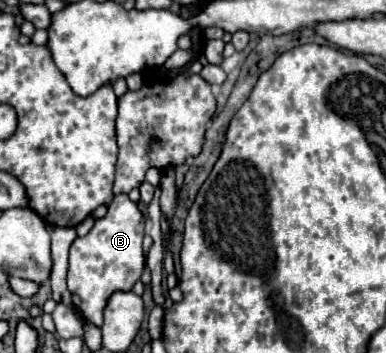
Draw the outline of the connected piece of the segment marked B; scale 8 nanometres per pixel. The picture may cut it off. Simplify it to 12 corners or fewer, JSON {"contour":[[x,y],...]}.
{"contour":[[126,194],[72,242],[68,290],[96,326],[146,264],[144,214]]}

